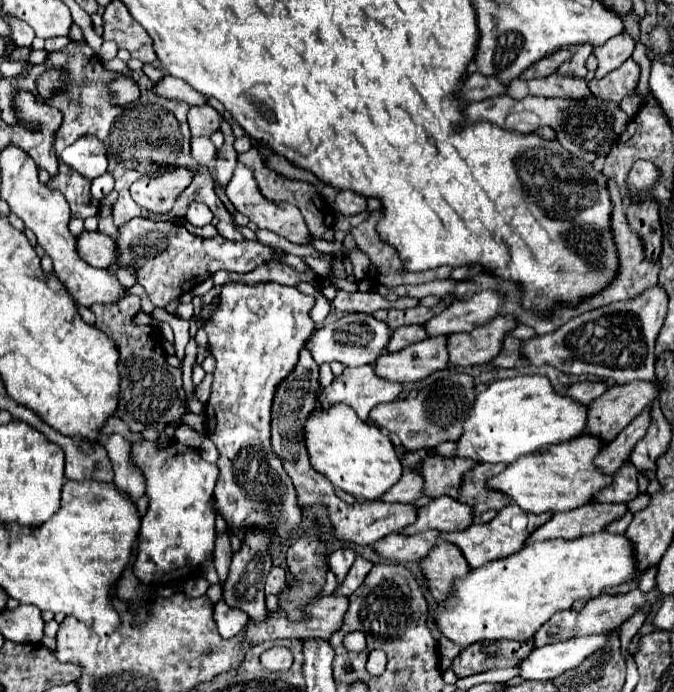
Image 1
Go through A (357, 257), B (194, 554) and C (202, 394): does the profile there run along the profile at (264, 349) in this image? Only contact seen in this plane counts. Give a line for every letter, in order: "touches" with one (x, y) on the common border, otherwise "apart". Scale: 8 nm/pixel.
A: apart
B: touches (217, 479)
C: touches (210, 389)

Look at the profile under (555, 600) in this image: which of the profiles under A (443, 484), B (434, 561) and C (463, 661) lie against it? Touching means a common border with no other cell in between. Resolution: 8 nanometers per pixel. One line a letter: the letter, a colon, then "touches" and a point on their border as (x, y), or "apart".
A: apart
B: touches (454, 585)
C: touches (496, 640)

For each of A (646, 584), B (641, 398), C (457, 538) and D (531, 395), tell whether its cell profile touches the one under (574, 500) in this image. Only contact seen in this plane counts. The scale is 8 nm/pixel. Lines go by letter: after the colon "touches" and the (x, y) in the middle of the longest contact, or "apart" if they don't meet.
A: apart
B: touches (597, 436)
C: touches (530, 512)
D: touches (547, 448)

